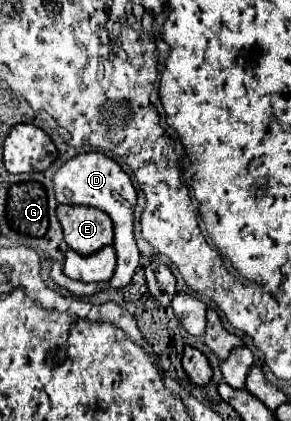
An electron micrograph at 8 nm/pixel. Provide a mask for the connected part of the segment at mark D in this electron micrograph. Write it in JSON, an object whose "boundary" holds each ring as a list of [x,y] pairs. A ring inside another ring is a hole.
{"boundary":[[[91,151],[91,153],[81,153],[73,159],[69,159],[57,173],[55,173],[55,195],[59,203],[67,203],[67,205],[87,205],[87,207],[95,207],[105,211],[111,221],[113,221],[113,229],[115,229],[115,253],[117,253],[117,269],[115,275],[111,277],[111,281],[107,283],[81,283],[81,281],[71,281],[69,277],[63,275],[63,263],[55,261],[53,269],[51,269],[51,279],[65,291],[85,297],[85,295],[95,295],[103,289],[121,289],[127,287],[133,279],[133,273],[139,265],[139,249],[133,237],[133,209],[137,205],[137,191],[129,179],[129,175],[119,167],[117,161],[109,159],[105,153],[99,151]],[[65,189],[71,191],[71,197],[65,197]]]}

